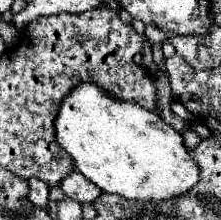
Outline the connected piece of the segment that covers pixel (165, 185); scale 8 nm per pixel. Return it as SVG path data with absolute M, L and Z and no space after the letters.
M83 83L69 93L69 97L61 103L55 129L57 143L73 157L77 171L91 179L105 193L115 193L129 201L165 201L189 193L195 183L199 183L199 167L191 159L179 131L157 117L157 113L149 113L149 109L139 107L137 103L111 99L111 95L93 83Z

